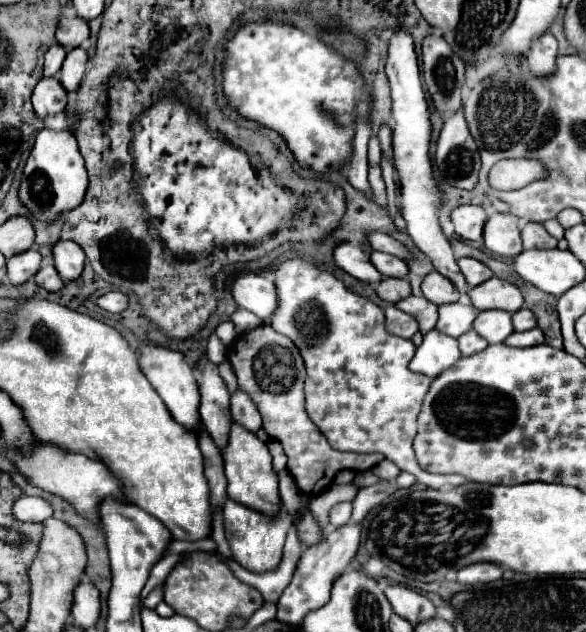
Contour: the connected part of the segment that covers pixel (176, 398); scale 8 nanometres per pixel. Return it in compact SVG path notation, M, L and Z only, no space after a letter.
M142 344L138 354L140 354L142 372L148 376L150 384L154 386L154 390L160 394L160 398L168 406L172 418L178 424L182 424L186 430L190 430L192 434L198 434L202 422L200 422L200 412L198 412L198 408L200 408L200 392L198 392L198 380L196 380L194 368L190 364L186 364L186 360L184 360L184 356L180 352L174 352L174 350Z

